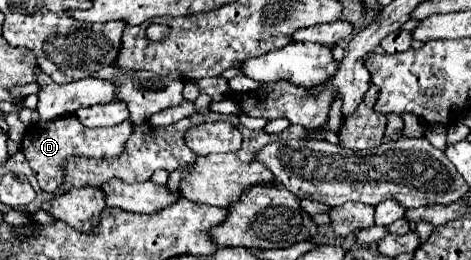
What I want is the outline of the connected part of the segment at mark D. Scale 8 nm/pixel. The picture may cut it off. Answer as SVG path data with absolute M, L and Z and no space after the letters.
M63 115L57 119L51 119L49 123L35 123L27 129L21 147L23 153L35 171L35 177L39 181L39 187L45 193L55 195L63 187L63 175L65 175L65 163L69 163L71 157L91 157L91 159L103 159L103 157L117 157L121 151L125 151L125 143L129 135L133 133L133 123L127 119L115 127L105 129L89 129L81 125L73 115Z

